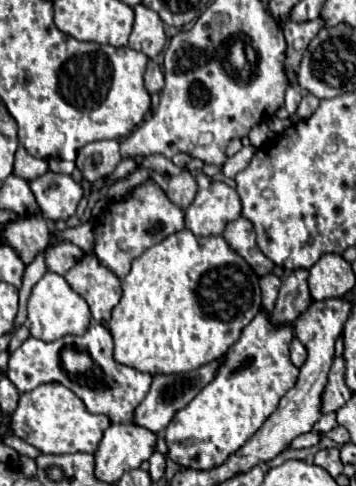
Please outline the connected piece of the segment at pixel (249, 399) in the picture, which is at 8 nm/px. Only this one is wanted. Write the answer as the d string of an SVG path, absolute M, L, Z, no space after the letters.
M261 310L229 348L227 362L219 368L217 378L173 416L165 430L169 458L191 470L211 470L237 452L275 412L279 400L297 382L299 368L293 366L289 358L291 340L293 328L289 324L275 328L267 320L265 310Z

